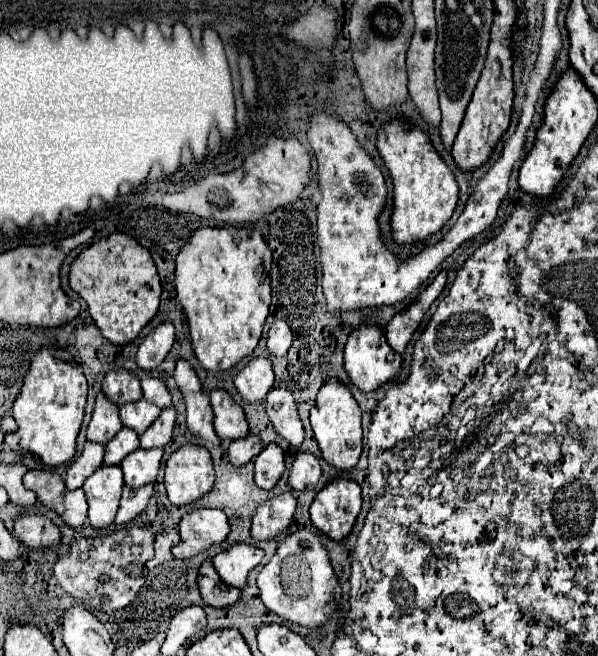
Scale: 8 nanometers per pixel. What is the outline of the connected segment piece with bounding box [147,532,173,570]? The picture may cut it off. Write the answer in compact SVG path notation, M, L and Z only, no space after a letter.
M157 532L157 534L155 534L155 556L147 562L147 568L151 570L151 568L155 568L155 566L159 566L159 564L163 564L163 562L173 560L171 546L173 546L173 544L171 544L167 532Z

